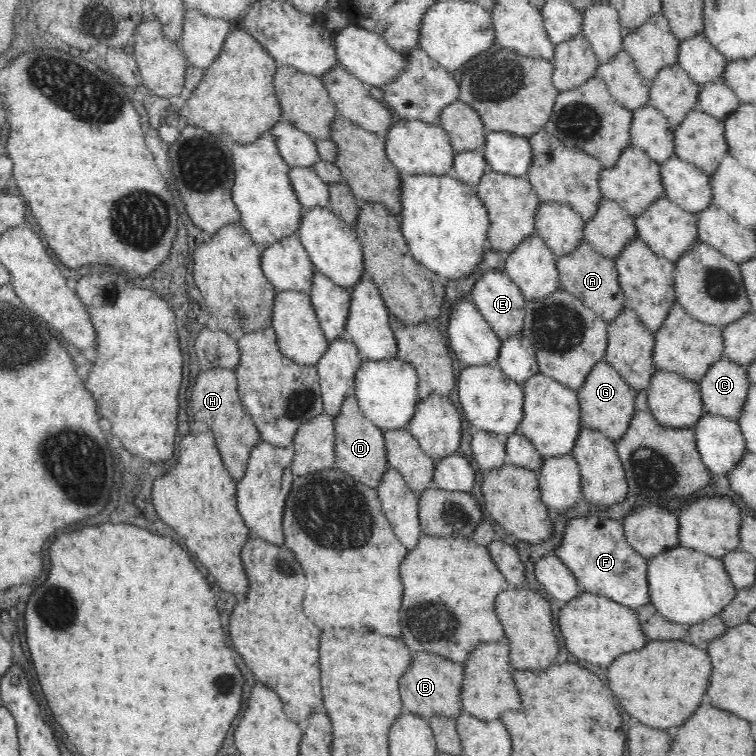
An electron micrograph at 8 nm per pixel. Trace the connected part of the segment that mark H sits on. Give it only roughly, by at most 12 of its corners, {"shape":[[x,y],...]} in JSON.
{"shape":[[204,367],[188,410],[238,481],[260,433],[234,370]]}

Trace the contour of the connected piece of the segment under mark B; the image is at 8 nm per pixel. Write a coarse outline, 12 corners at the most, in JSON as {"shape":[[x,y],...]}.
{"shape":[[416,652],[399,680],[405,711],[458,718],[463,665]]}

